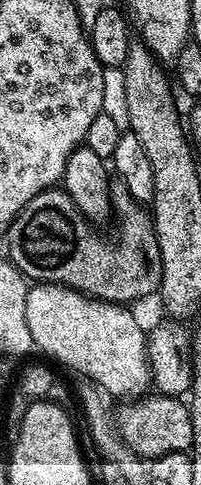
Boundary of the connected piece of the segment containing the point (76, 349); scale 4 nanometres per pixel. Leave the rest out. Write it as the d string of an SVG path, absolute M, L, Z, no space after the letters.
M35 283L28 286L25 297L25 321L29 325L31 342L48 355L46 356L48 360L56 359L51 361L56 364L64 363L75 371L84 371L96 383L92 384L106 392L112 400L135 401L148 394L153 378L147 359L148 336L145 334L145 329L143 331L142 325L127 311L130 310L126 306L83 296L71 288L56 283Z

